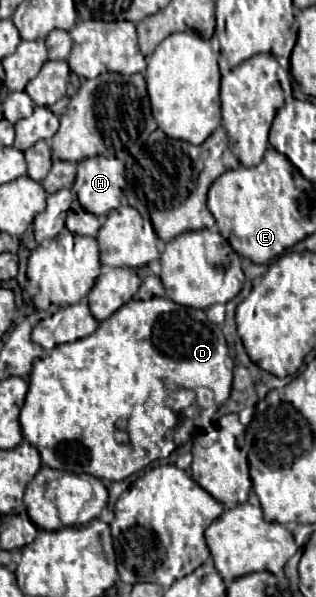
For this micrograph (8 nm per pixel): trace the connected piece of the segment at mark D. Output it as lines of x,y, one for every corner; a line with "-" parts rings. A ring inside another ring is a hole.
151,298
151,300
131,300
123,308
119,308
111,318
99,322
97,330
91,336
85,336
83,340
75,340
71,344
59,344
49,356
37,358
31,368
29,376
29,392
25,398
25,406
21,408
21,430
25,440
35,446
41,454
41,462
49,468
73,472
73,474
91,474
101,480
125,480
127,476
143,470
151,462
159,458
167,458
175,448
183,446
191,440
191,434
197,427
197,420
201,427
211,424
213,414
219,410
219,406
229,398
231,392
231,380
233,380
233,360
227,350
225,336
217,324
211,324
203,310
187,308
181,304
175,304
169,298

